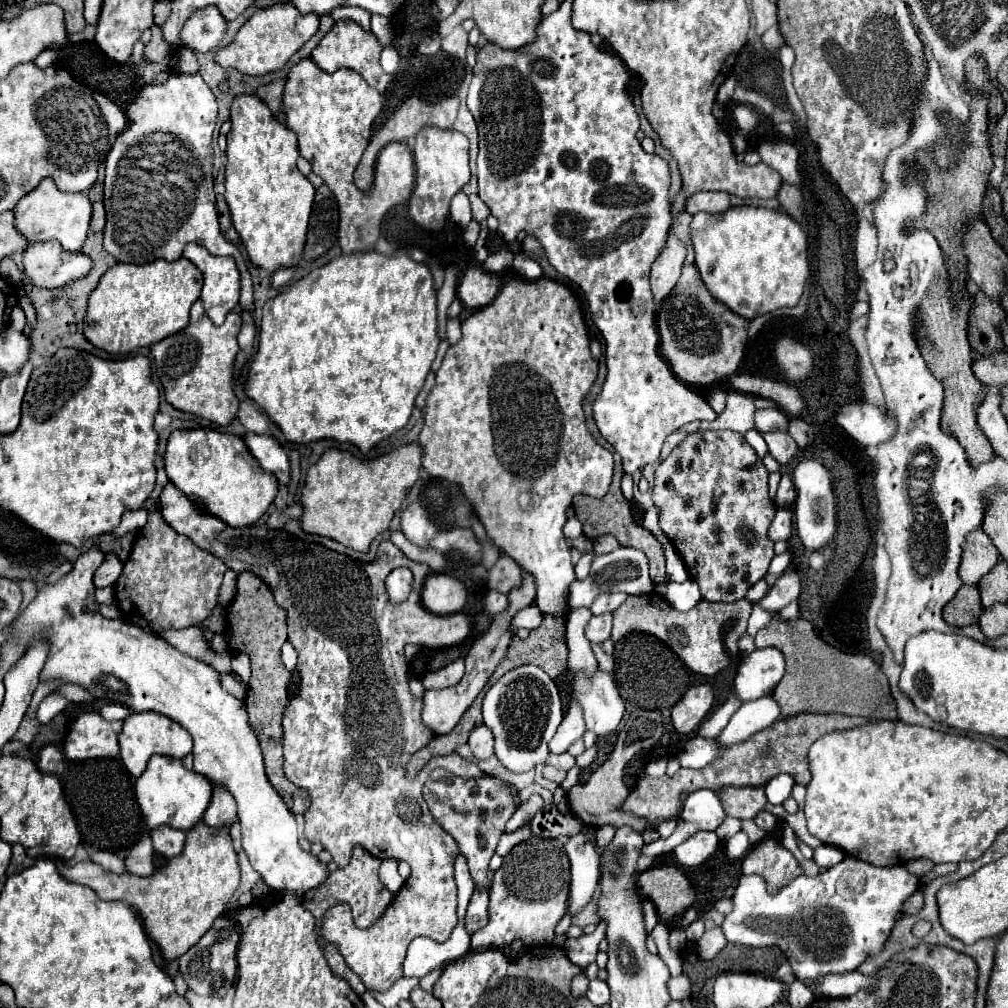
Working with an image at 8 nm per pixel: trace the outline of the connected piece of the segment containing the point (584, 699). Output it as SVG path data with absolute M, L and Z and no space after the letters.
M597 670L595 676L587 680L581 674L577 674L573 688L583 706L587 730L595 732L597 736L607 736L615 732L623 718L625 704L613 676Z

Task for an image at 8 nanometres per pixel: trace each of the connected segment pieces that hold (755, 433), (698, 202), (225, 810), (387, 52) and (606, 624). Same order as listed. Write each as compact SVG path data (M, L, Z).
M749 430L745 434L745 440L755 448L755 452L759 454L759 458L763 458L767 454L767 442L765 442L765 438L763 438L763 434L759 430Z
M697 192L687 198L685 210L689 214L697 212L725 212L729 208L729 194L727 192Z
M213 784L211 804L207 806L207 812L203 814L203 822L213 828L231 826L235 822L235 816L237 816L235 798L227 794L225 788L219 788L219 784Z
M387 46L383 52L381 52L381 68L387 72L387 74L393 74L397 68L399 68L399 56L397 56L397 50L393 46Z
M611 614L593 616L591 622L585 628L585 634L593 644L603 644L611 636L611 626L613 626L613 616Z

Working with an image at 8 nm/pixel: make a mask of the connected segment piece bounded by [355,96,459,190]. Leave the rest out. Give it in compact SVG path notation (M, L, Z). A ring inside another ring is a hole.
M411 96L407 98L401 108L393 114L393 118L389 118L385 122L385 126L381 126L381 130L371 138L369 146L365 148L363 156L361 156L361 162L357 164L357 170L355 170L355 184L361 188L361 190L367 190L371 188L373 184L373 166L375 166L375 158L379 154L379 150L383 146L387 146L389 142L395 142L395 140L405 140L409 136L415 136L423 126L439 126L439 128L451 128L455 118L457 118L457 112L459 112L459 96L449 96L449 98L443 98L439 100L437 104L427 104L423 100L419 100L417 96Z

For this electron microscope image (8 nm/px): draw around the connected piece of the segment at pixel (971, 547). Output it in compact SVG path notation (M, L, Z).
M973 530L971 536L967 536L967 544L963 546L959 578L963 584L979 584L979 580L987 576L991 568L995 568L999 558L1001 556L991 538L983 530Z

